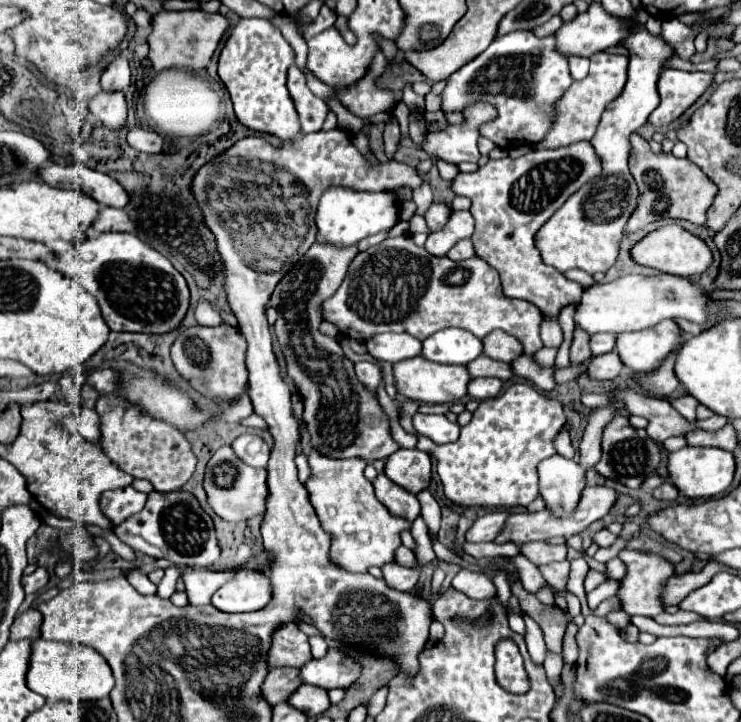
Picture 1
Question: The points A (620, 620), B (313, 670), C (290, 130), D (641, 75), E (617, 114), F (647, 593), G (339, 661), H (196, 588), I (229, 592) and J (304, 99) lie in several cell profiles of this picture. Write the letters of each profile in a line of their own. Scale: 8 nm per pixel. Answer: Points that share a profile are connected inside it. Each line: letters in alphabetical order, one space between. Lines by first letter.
A
B G
C
D E
F
H
I
J

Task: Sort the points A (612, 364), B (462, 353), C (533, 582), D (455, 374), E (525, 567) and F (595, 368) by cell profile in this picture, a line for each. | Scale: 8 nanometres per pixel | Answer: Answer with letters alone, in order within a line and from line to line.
A F
B
C E
D

